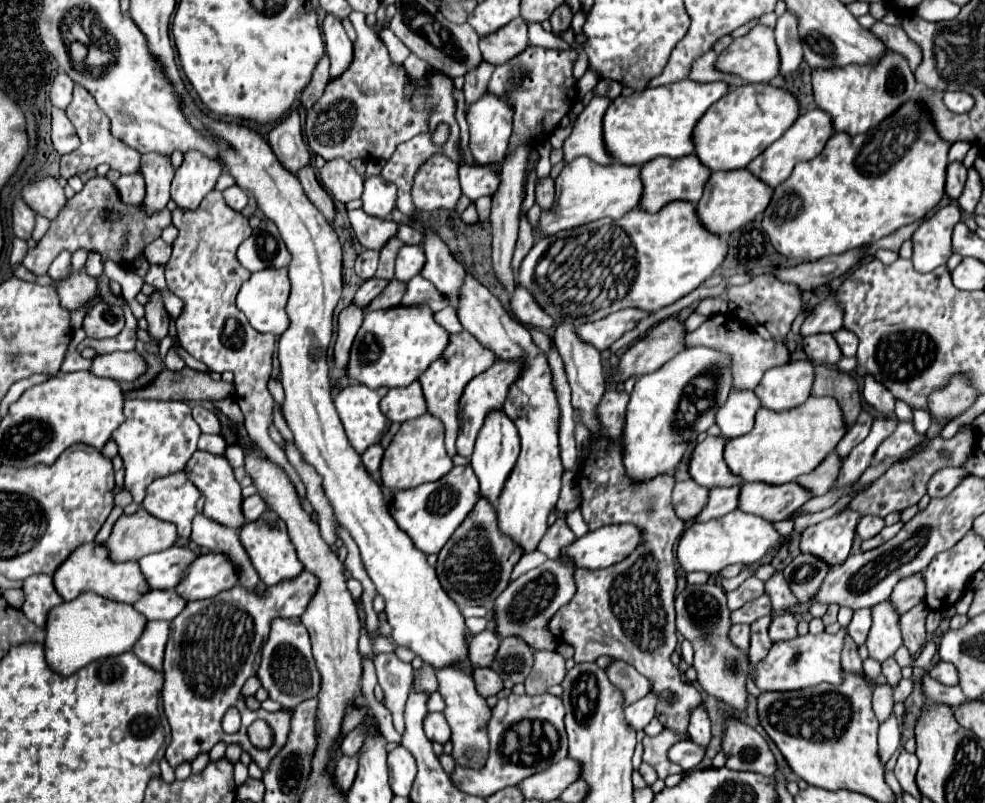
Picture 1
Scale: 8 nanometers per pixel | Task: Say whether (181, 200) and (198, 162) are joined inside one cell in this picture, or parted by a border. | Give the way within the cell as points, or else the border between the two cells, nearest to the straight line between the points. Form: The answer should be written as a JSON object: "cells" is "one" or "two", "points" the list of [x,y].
{"cells":"one","points":[[200,182]]}

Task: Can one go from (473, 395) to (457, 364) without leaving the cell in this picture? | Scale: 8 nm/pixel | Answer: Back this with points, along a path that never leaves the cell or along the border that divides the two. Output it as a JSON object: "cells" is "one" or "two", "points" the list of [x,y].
{"cells":"two","points":[[456,447],[459,432],[459,401],[461,400],[463,389],[466,389],[467,383],[473,377],[479,376],[479,373],[489,369],[496,359]]}

